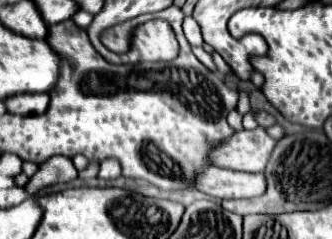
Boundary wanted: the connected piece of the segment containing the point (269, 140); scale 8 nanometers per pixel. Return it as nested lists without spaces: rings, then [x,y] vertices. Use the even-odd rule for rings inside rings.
[[[263,127],[253,131],[243,129],[227,139],[227,143],[221,143],[211,153],[211,161],[223,169],[259,173],[265,171],[275,143],[277,141]]]

